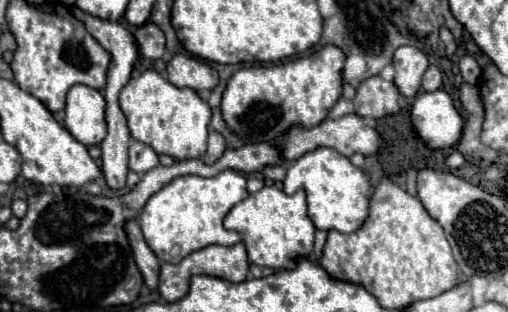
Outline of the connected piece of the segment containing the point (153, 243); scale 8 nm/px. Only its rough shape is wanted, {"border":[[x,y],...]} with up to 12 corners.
{"border":[[234,169],[176,177],[146,201],[140,227],[160,261],[236,245],[222,219],[246,197]]}

